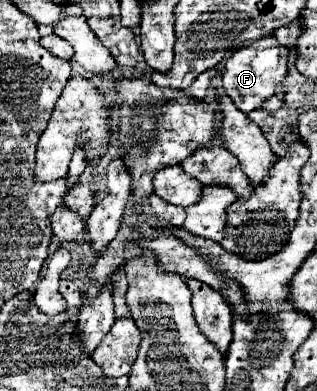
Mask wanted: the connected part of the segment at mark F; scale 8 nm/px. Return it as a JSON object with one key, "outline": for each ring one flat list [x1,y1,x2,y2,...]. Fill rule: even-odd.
{"outline":[[275,36,261,38,249,46,243,46,237,50,227,62,225,62,225,72,223,72,223,88,227,96,233,100,233,104,249,114,251,110,257,110,263,106,263,102,273,96,277,84,285,80,287,76,287,58,289,58,289,48,279,44]]}

